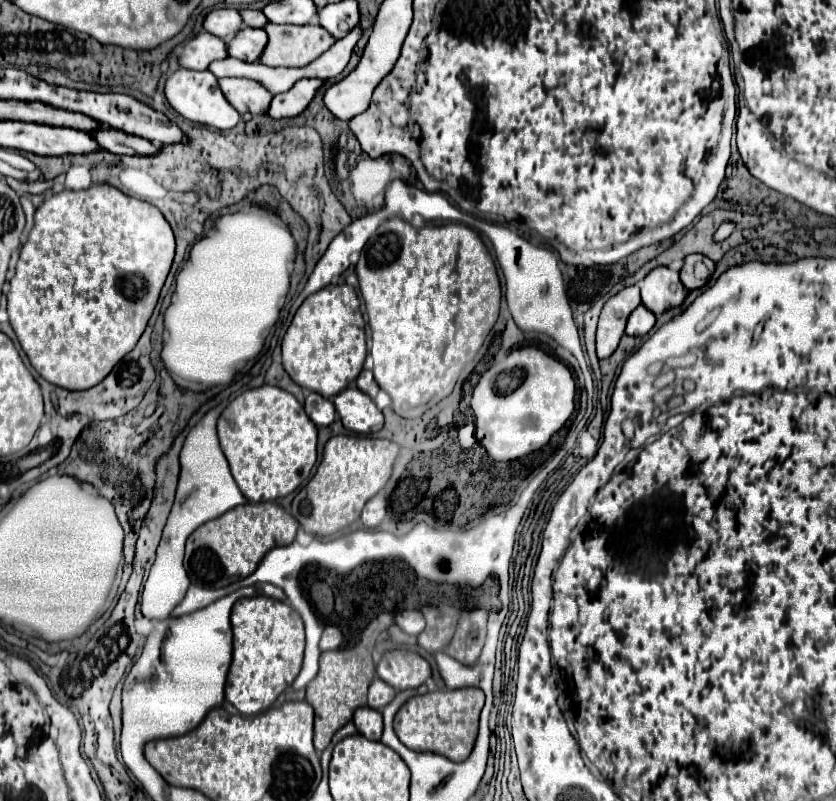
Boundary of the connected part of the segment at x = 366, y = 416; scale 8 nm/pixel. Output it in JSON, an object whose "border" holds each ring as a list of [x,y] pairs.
{"border":[[[345,388],[333,398],[333,404],[347,430],[353,430],[357,434],[371,434],[383,426],[381,410],[367,394],[357,388]]]}

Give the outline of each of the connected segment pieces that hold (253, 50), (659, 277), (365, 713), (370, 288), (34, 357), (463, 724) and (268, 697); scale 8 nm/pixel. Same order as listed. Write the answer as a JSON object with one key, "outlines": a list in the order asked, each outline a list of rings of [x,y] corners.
{"outlines":[[[[243,28],[235,40],[227,44],[227,52],[233,58],[239,58],[243,62],[257,62],[267,46],[267,32],[259,28]]],[[[655,268],[641,282],[641,298],[643,306],[651,310],[655,316],[661,316],[669,308],[677,308],[683,304],[687,296],[685,286],[679,280],[679,272],[669,268]]],[[[363,706],[355,712],[353,722],[355,722],[357,730],[369,740],[379,740],[383,734],[383,716],[379,710]]],[[[391,218],[387,222],[383,222],[375,236],[371,236],[371,240],[365,244],[365,248],[361,250],[361,258],[357,262],[357,276],[359,276],[359,290],[361,296],[367,304],[367,316],[371,314],[371,322],[369,328],[373,328],[373,374],[375,380],[379,384],[381,390],[385,390],[391,400],[393,400],[393,410],[403,416],[403,418],[419,418],[423,416],[427,410],[431,410],[435,404],[439,404],[443,398],[447,398],[453,392],[453,386],[461,374],[461,370],[465,368],[467,362],[473,360],[473,356],[477,354],[477,350],[481,348],[485,336],[491,332],[493,324],[497,322],[499,316],[499,302],[501,302],[501,284],[499,284],[499,276],[497,276],[497,268],[493,264],[493,258],[489,254],[489,250],[485,248],[481,236],[467,228],[465,224],[443,224],[443,226],[423,226],[423,228],[413,228],[409,222],[399,220],[399,218]]],[[[95,184],[93,188],[79,190],[79,192],[63,190],[59,194],[53,194],[51,198],[47,198],[35,212],[33,228],[27,236],[27,242],[21,246],[21,256],[19,256],[19,262],[17,262],[17,268],[15,268],[15,276],[9,282],[11,290],[7,294],[7,302],[9,302],[7,312],[9,312],[9,318],[11,318],[11,326],[17,334],[17,340],[21,344],[23,352],[27,354],[31,366],[47,382],[51,382],[55,386],[61,386],[65,390],[89,390],[91,386],[97,386],[115,368],[115,364],[135,348],[137,340],[141,338],[141,334],[147,326],[147,320],[149,320],[149,316],[151,316],[151,312],[157,304],[159,292],[165,284],[165,278],[169,274],[173,256],[175,256],[175,236],[173,236],[173,230],[171,230],[169,222],[159,212],[159,208],[155,208],[147,202],[141,202],[137,198],[131,198],[131,196],[123,194],[121,190],[109,186],[109,184]]],[[[481,688],[439,690],[425,696],[415,696],[395,716],[395,732],[399,740],[415,752],[435,752],[453,762],[463,762],[475,744],[479,728],[479,712],[485,704]]],[[[253,596],[235,602],[231,624],[233,662],[227,676],[225,700],[231,702],[241,714],[253,716],[265,712],[277,700],[277,696],[297,678],[305,650],[303,620],[299,612],[295,612],[281,600],[269,596]]]]}

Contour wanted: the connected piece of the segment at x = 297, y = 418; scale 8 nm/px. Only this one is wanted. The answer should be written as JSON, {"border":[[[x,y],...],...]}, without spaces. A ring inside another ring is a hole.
{"border":[[[259,386],[237,396],[221,414],[217,424],[223,454],[231,466],[231,474],[249,502],[267,502],[283,498],[309,478],[317,462],[317,426],[307,418],[303,406],[285,390],[275,386]]]}

